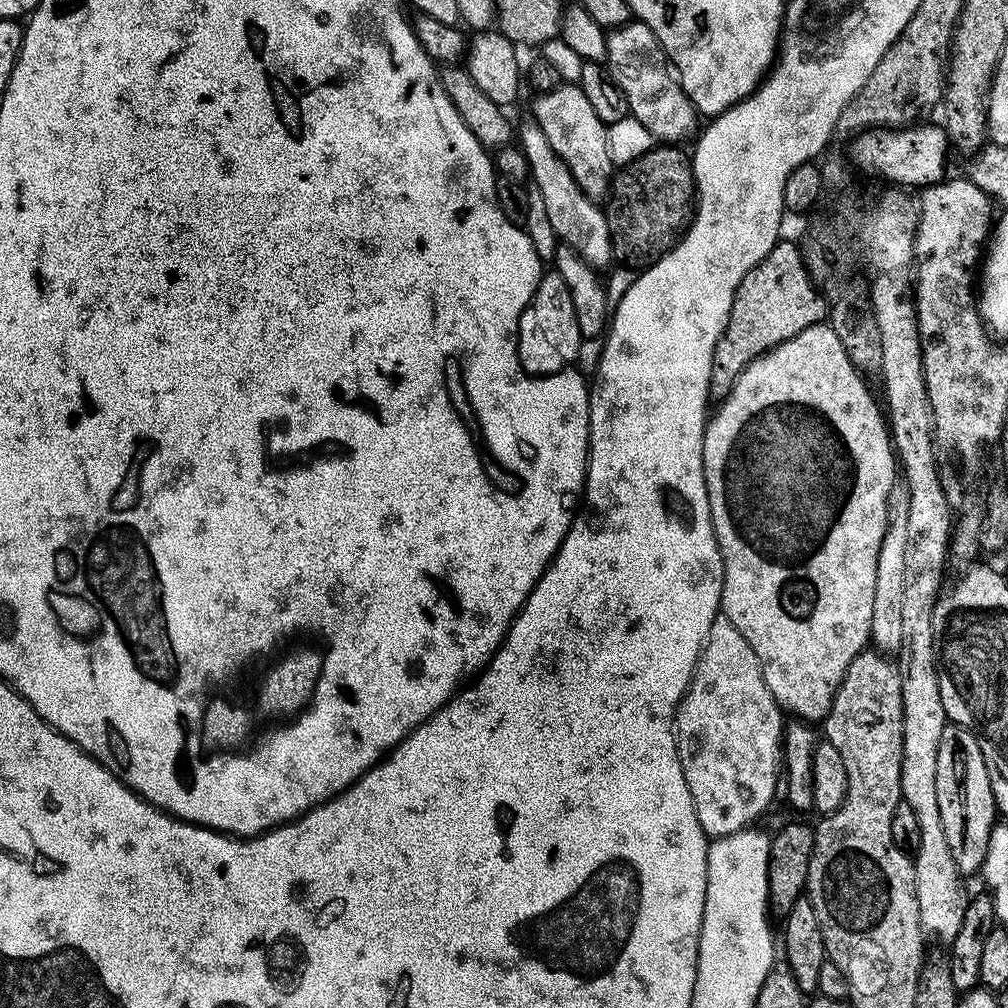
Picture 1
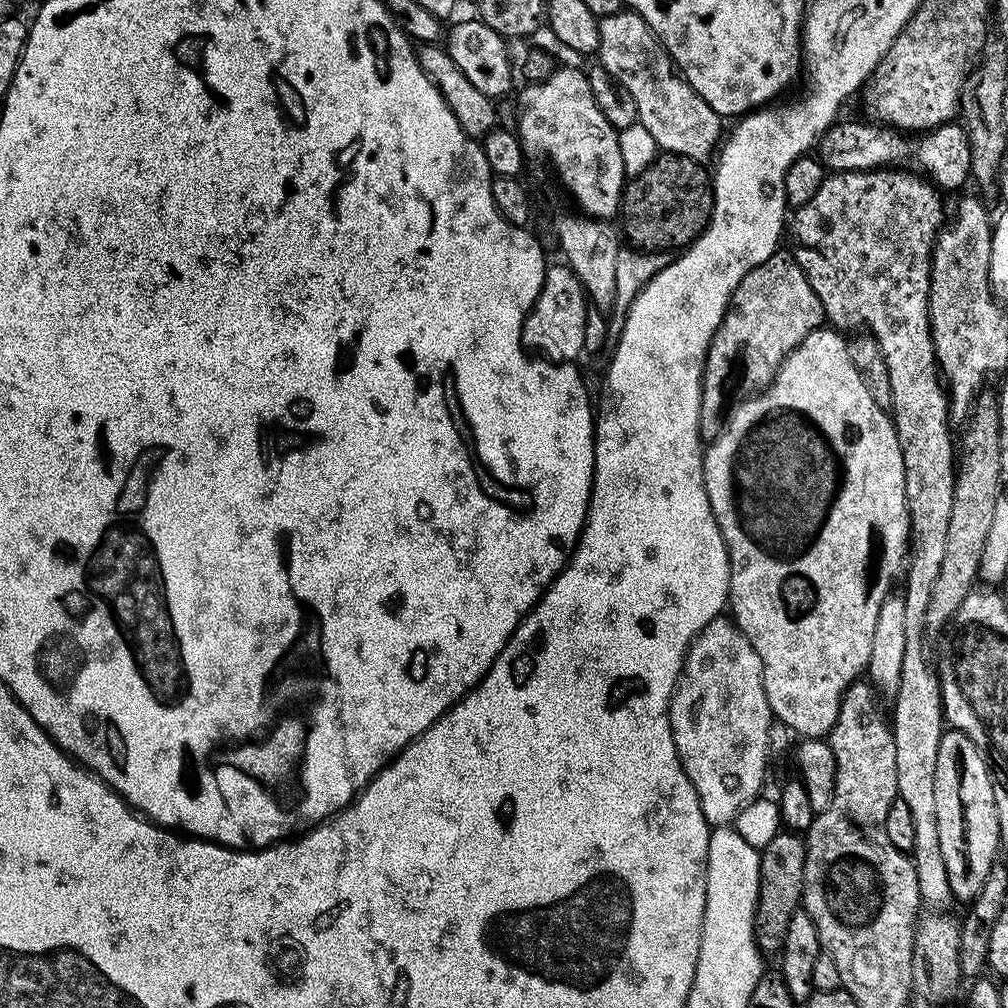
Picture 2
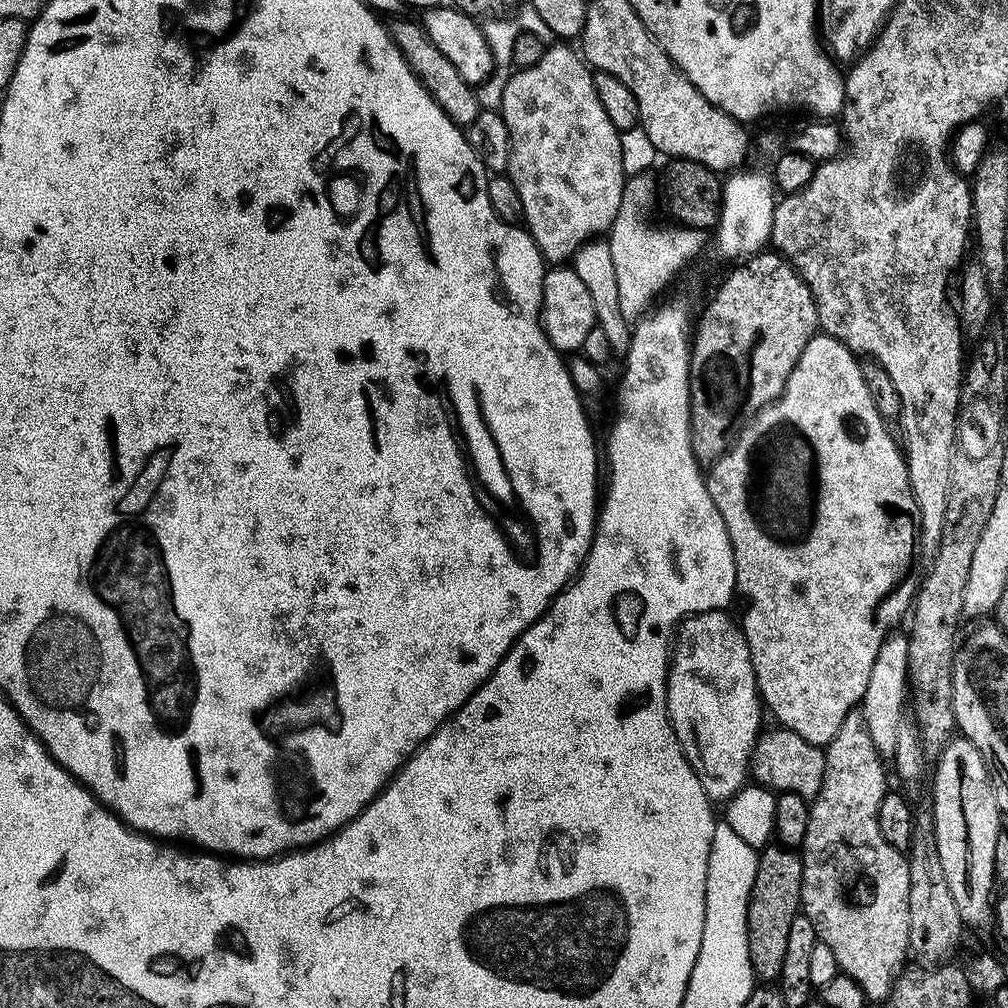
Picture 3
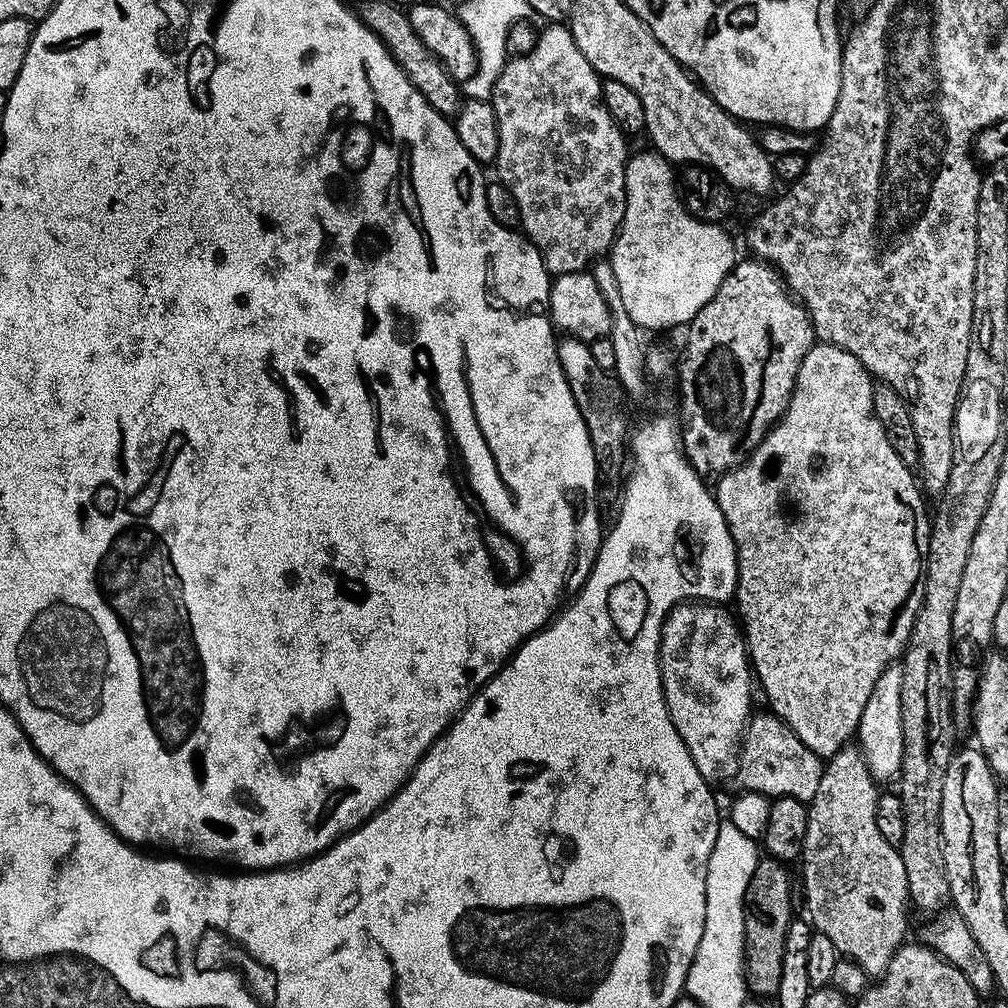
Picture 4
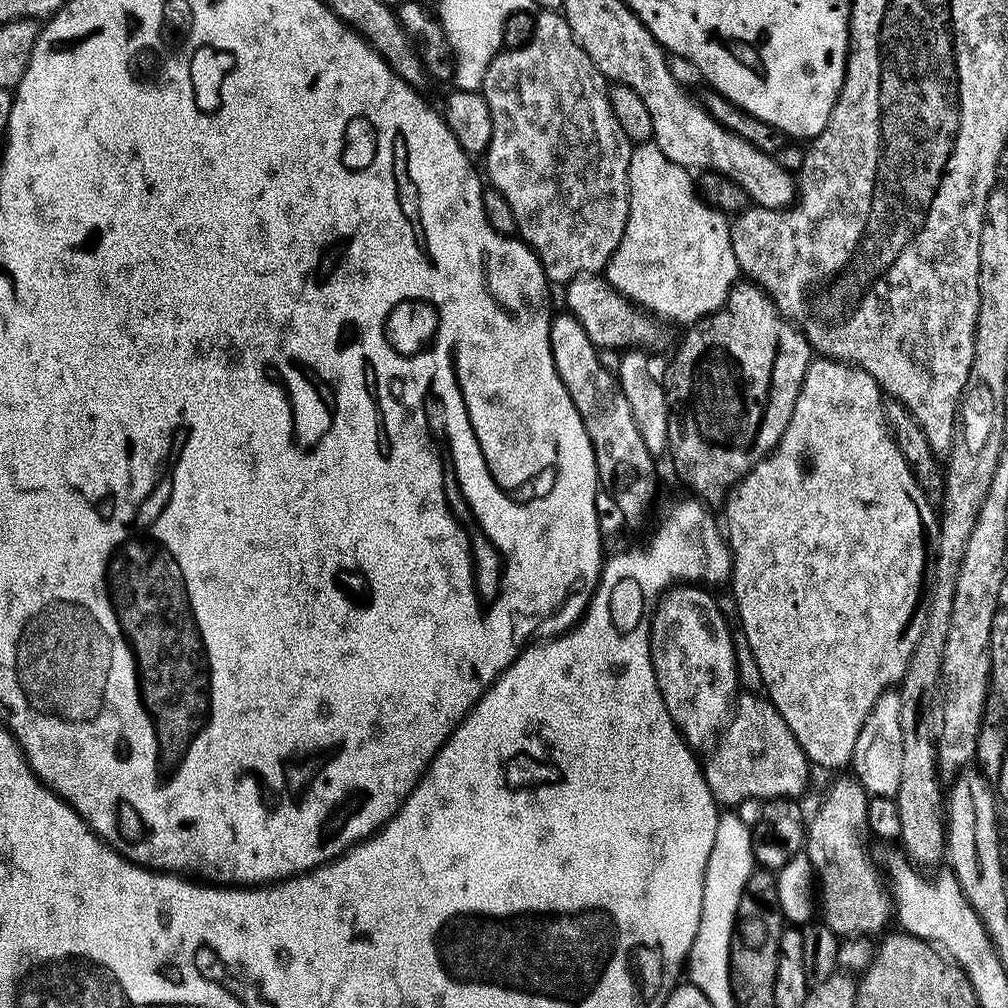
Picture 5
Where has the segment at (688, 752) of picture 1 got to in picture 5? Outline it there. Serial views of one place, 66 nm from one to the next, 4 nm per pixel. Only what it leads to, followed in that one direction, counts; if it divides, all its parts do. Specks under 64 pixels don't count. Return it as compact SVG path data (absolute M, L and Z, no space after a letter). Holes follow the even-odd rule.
M700 586L669 588L652 612L648 639L654 678L666 710L693 750L707 749L717 739L718 729L729 719L738 692L736 644L723 610L708 592L711 591Z

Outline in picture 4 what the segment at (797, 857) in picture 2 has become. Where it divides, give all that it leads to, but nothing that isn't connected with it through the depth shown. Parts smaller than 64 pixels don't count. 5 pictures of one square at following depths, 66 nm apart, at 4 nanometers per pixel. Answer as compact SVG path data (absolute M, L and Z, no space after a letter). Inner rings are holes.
M765 855L763 858L757 859L754 874L750 874L750 886L744 895L744 983L747 984L749 993L756 998L775 997L778 982L782 979L782 954L786 950L786 930L794 919L794 912L792 912L792 876L788 873L788 868L789 865L785 861L775 860L773 856Z

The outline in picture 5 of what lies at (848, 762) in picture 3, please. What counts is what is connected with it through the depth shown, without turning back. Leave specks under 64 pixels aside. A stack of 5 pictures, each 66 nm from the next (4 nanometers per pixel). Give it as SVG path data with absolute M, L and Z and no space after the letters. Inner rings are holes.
M848 774L837 775L840 777L829 786L820 809L813 816L811 813L807 821L806 855L818 885L818 912L824 915L821 916L824 925L834 930L837 938L876 938L889 927L894 905L885 877L877 861L876 864L872 861L864 841L864 836L869 835L866 818L869 793L859 780L844 775Z

